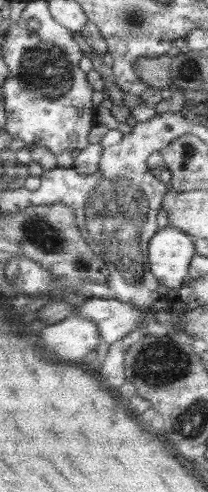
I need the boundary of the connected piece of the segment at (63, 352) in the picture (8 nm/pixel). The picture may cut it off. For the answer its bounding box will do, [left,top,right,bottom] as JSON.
[40,314,99,362]

